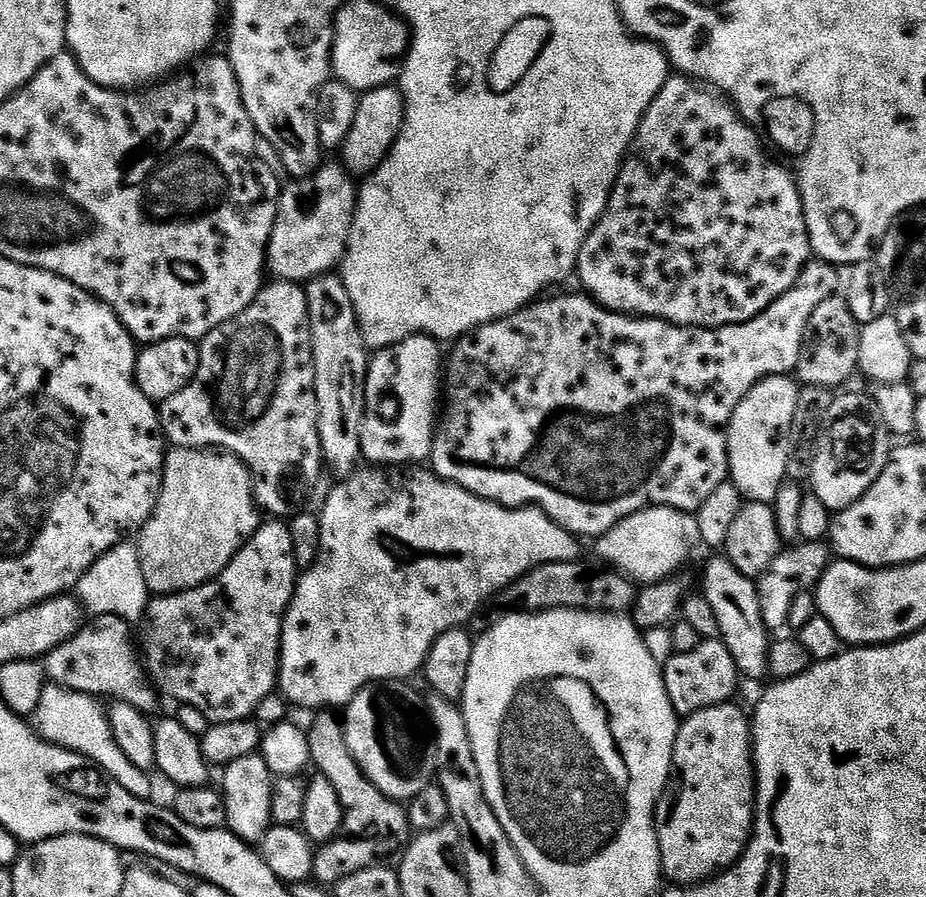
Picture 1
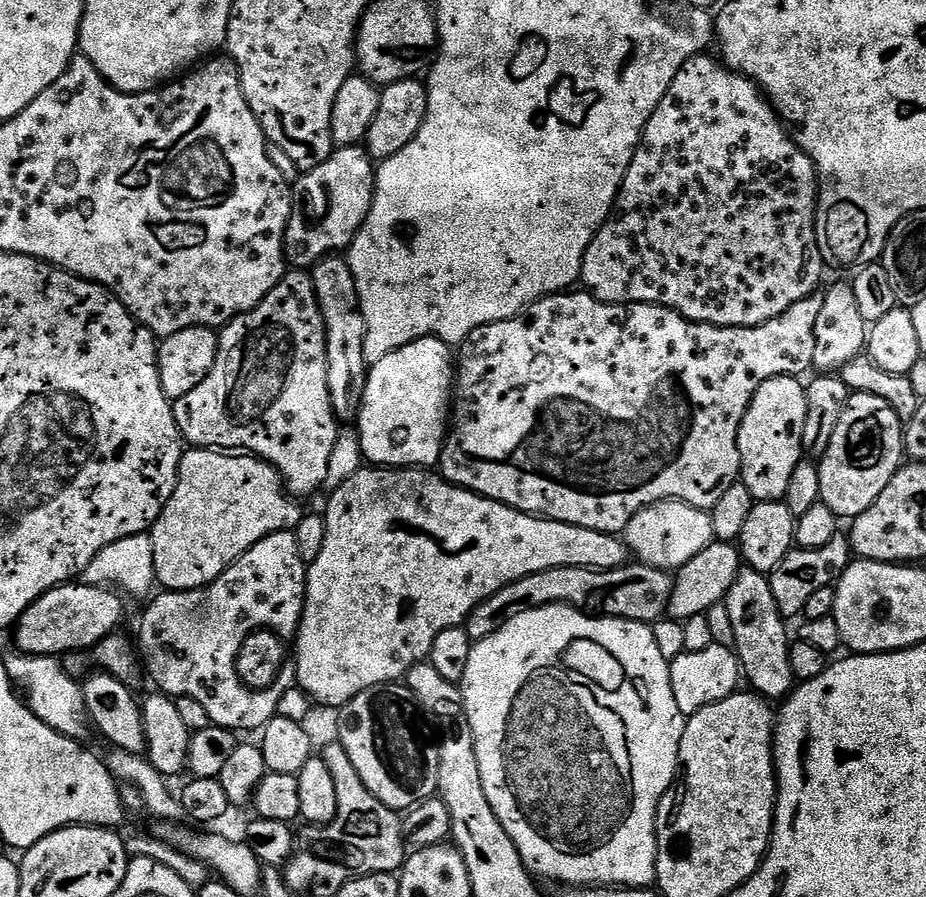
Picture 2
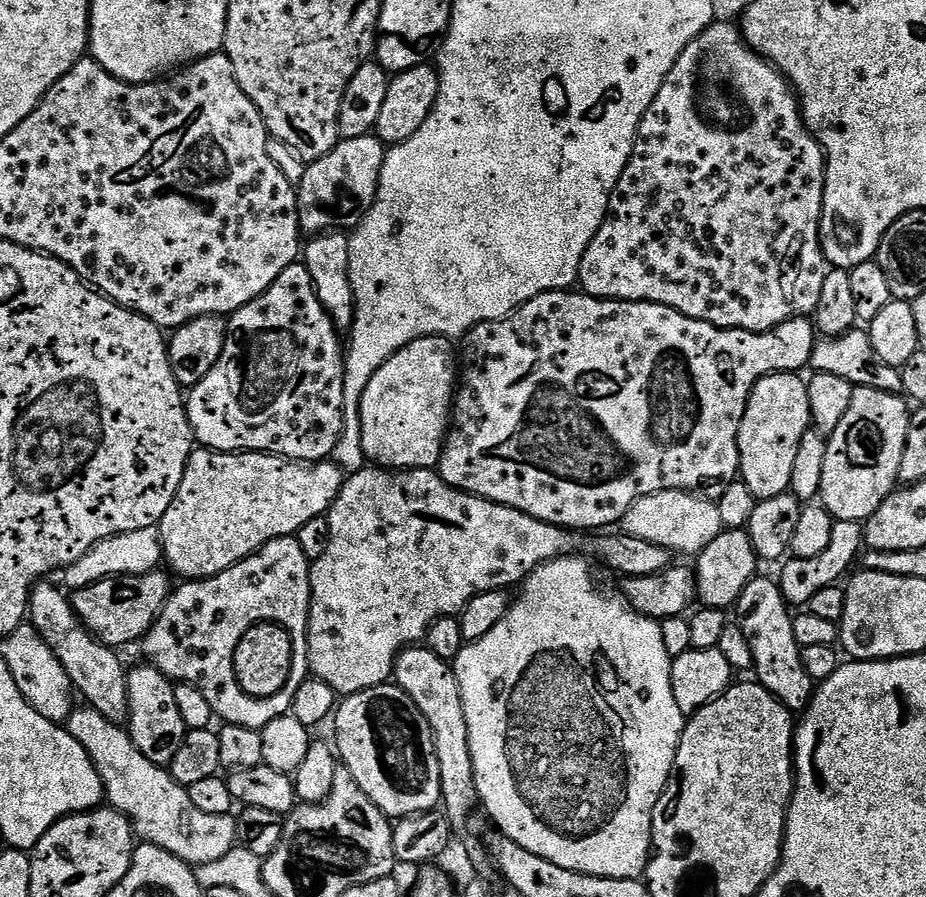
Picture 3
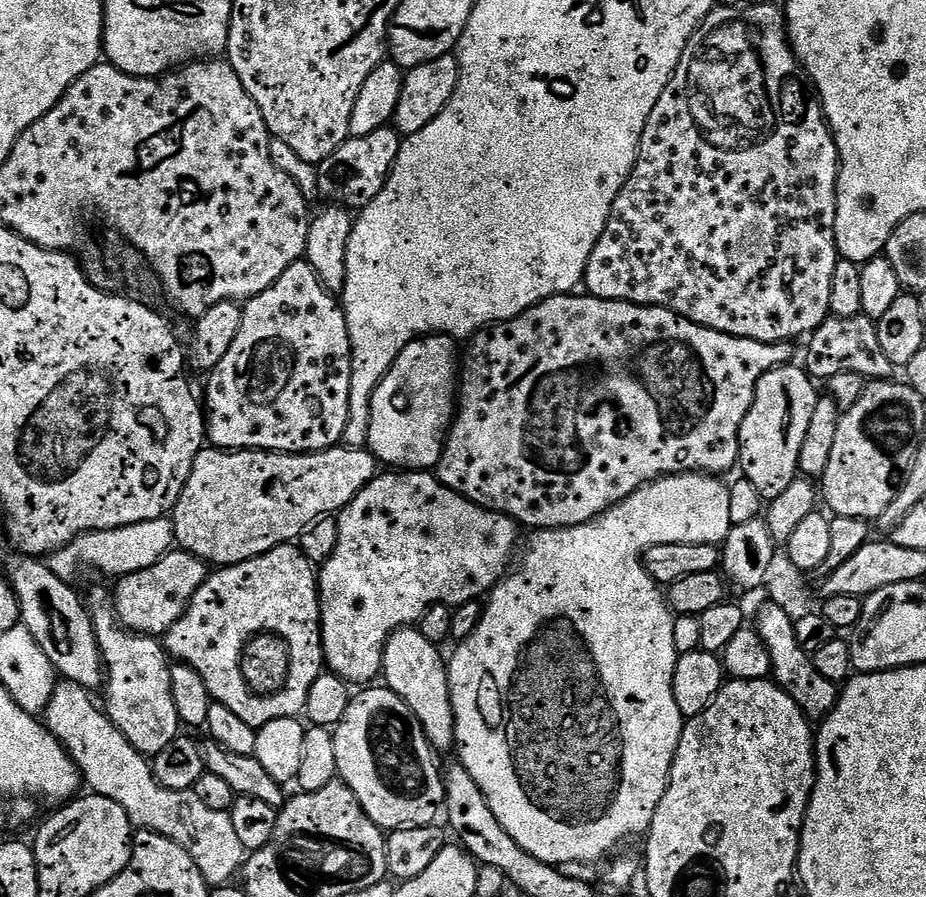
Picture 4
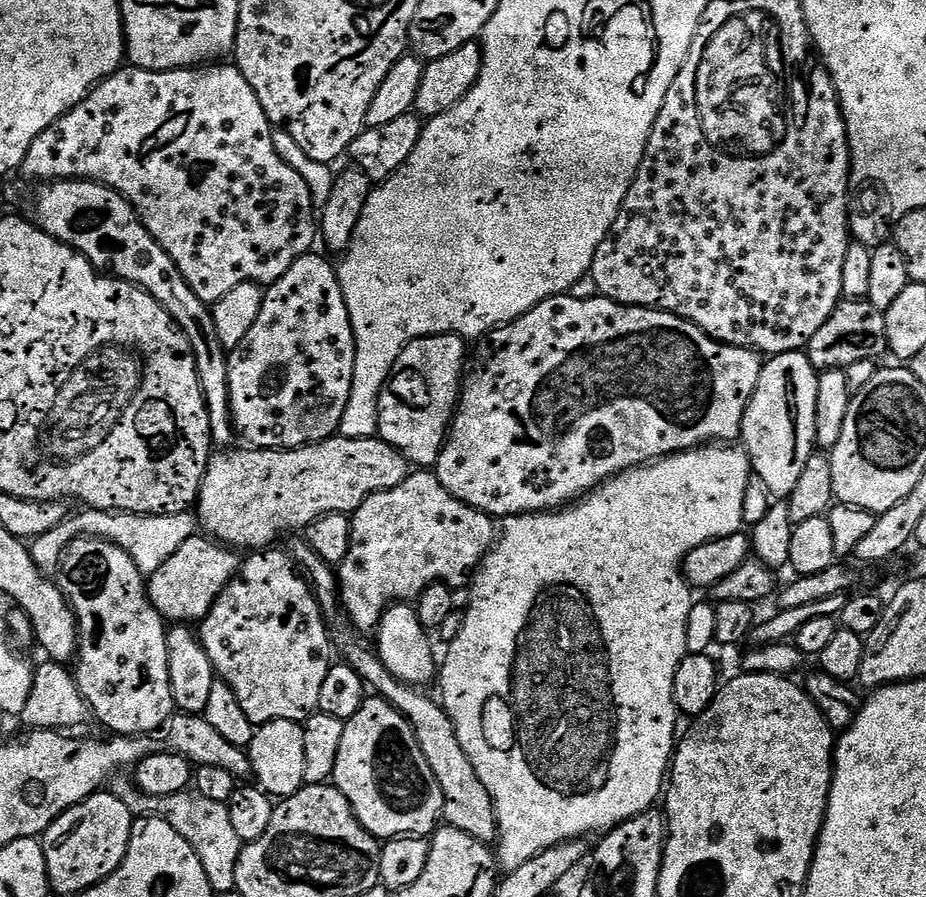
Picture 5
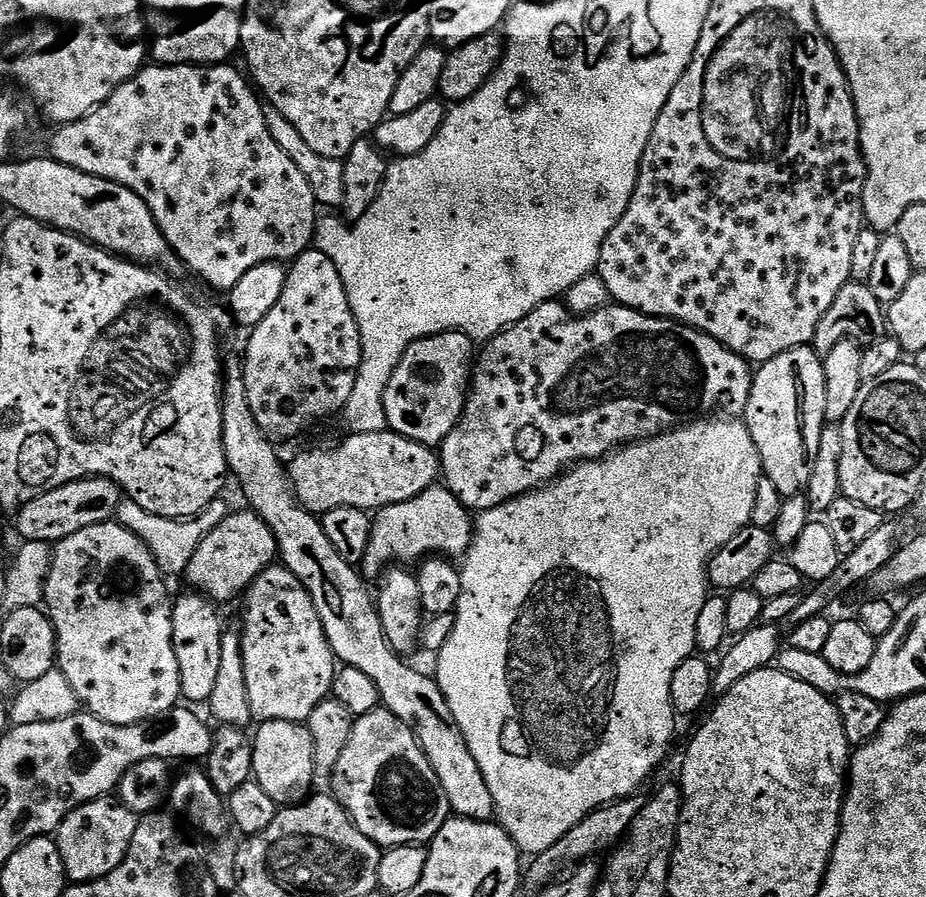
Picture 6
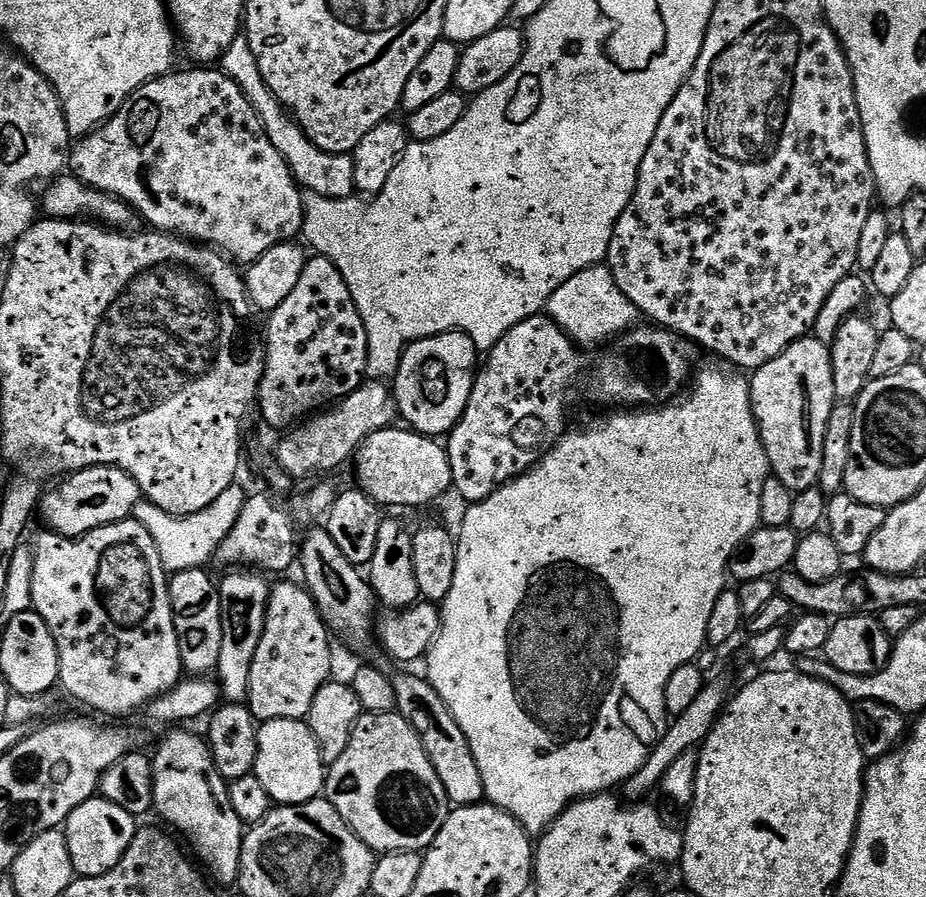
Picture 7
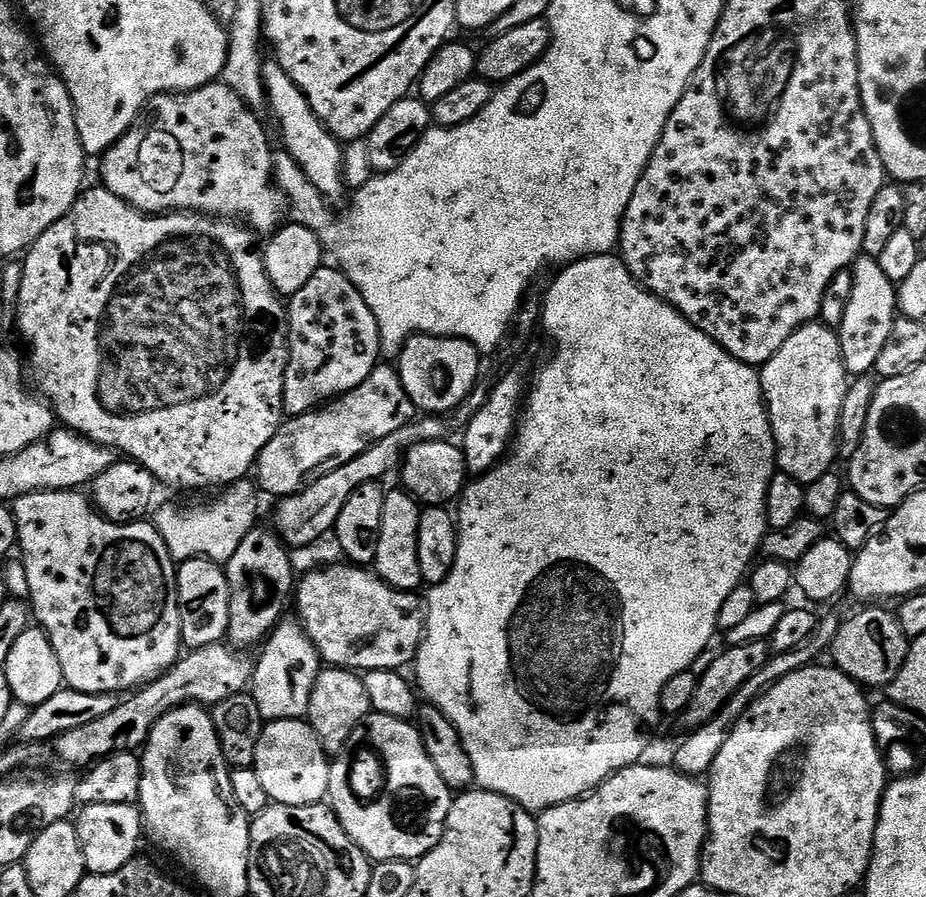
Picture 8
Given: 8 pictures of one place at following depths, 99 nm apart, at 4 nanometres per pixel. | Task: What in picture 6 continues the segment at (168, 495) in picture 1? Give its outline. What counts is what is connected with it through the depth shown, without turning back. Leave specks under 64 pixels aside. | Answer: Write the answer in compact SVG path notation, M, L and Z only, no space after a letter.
M391 430L386 432L358 432L348 434L337 448L316 448L313 452L300 452L287 465L292 480L292 491L307 512L323 514L342 506L360 508L366 513L418 498L427 488L441 479L440 457L429 445L419 444Z

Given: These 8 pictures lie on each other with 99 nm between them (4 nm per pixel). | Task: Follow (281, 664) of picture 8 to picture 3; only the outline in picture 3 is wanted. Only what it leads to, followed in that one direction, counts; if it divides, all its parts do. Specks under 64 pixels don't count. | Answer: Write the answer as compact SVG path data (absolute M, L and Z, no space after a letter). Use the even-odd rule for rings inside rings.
M283 536L282 538L274 538L270 542L266 542L266 546L259 548L253 556L247 556L246 559L239 560L234 566L230 566L226 570L219 572L217 576L209 576L207 580L190 580L181 583L181 588L179 585L179 587L173 591L172 595L168 597L168 601L164 604L160 616L153 622L152 629L144 635L142 647L144 647L144 656L148 659L145 661L147 661L151 667L161 672L167 680L171 680L176 684L192 684L198 690L202 690L202 698L206 698L206 702L210 702L210 710L217 721L223 722L224 724L242 726L243 728L254 728L257 730L265 728L270 722L274 722L274 718L287 716L291 713L294 694L298 694L298 686L302 686L302 682L309 679L310 676L308 666L308 615L310 614L310 598L312 597L312 591L310 590L311 573L310 561L306 558L306 554L302 554L302 546L300 545L299 539L297 539L296 536ZM264 621L280 625L292 636L293 664L289 674L289 681L286 682L280 693L274 694L272 697L250 697L239 688L239 684L235 680L234 652L239 642L242 640L242 636L246 634L251 627L254 627L255 624Z

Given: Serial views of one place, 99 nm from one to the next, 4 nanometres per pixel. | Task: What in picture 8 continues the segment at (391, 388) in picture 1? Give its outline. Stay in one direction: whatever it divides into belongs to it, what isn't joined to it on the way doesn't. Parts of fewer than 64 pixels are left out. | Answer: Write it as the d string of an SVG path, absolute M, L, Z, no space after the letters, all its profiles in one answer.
M409 336L398 357L398 371L405 394L424 414L447 414L477 387L481 353L470 342L453 336Z

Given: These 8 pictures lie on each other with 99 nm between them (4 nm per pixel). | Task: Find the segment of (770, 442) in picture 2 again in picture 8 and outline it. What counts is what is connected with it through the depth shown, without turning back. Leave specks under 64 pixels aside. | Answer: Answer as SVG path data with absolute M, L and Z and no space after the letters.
M823 322L804 324L797 332L790 334L782 342L782 350L774 354L759 369L764 404L768 408L770 426L776 443L776 467L781 472L790 474L799 484L807 486L814 478L833 471L838 460L838 414L842 412L842 402L846 399L846 390L850 377L842 362L840 338L833 329Z

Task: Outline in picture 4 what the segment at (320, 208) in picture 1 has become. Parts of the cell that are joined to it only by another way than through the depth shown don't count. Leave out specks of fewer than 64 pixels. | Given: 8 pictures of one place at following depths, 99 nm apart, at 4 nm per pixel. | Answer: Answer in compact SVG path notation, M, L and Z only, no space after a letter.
M395 127L379 128L374 134L352 136L330 158L326 158L316 174L316 187L319 195L329 196L329 201L349 210L365 208L370 201L384 189L388 175L392 173L394 162L398 158L398 150L402 137Z

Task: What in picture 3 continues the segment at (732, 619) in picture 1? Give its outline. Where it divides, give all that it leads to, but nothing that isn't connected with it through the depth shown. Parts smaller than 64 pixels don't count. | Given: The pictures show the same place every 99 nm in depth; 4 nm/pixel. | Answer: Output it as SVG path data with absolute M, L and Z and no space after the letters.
M764 574L757 575L749 582L746 590L742 590L740 601L734 605L734 612L740 615L739 626L753 651L755 679L763 688L770 690L778 702L787 706L789 712L800 714L812 700L814 682L810 674L806 674L806 666L802 666L801 648L794 638L794 616L788 611L790 605L780 593L779 583L775 579L767 580Z

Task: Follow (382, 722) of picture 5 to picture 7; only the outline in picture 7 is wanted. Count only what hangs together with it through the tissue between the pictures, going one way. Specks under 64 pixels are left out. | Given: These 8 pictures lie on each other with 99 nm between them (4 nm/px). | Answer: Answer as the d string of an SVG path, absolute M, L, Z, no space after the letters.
M364 712L354 726L350 746L346 746L342 758L334 762L326 772L323 795L342 814L359 840L377 854L385 852L419 852L432 847L438 830L446 822L450 805L448 795L434 774L434 766L422 746L415 730L399 712Z

